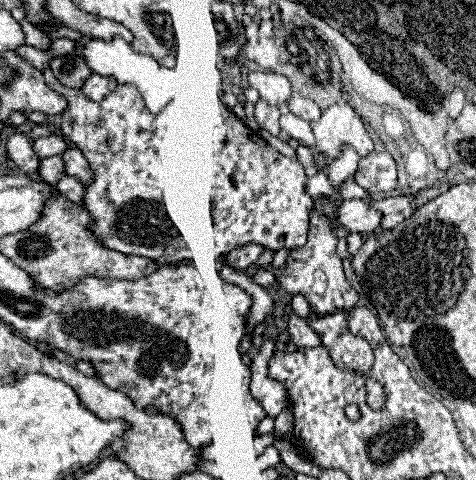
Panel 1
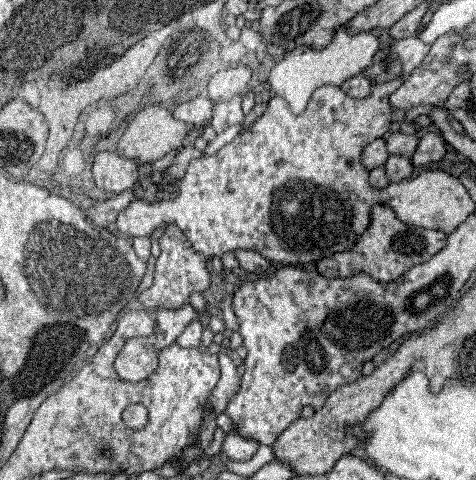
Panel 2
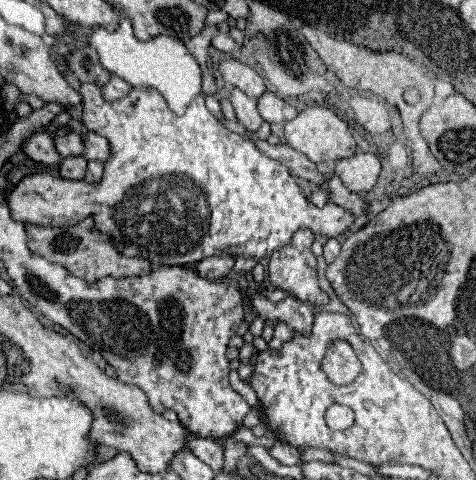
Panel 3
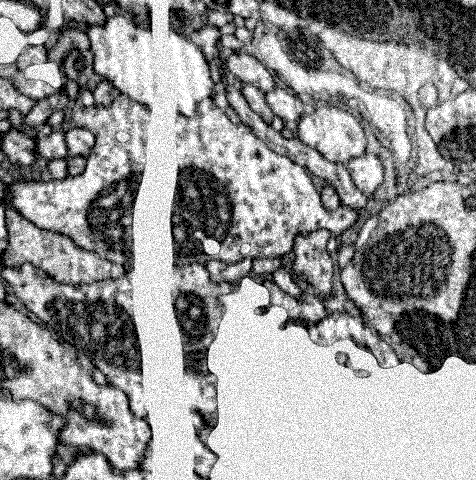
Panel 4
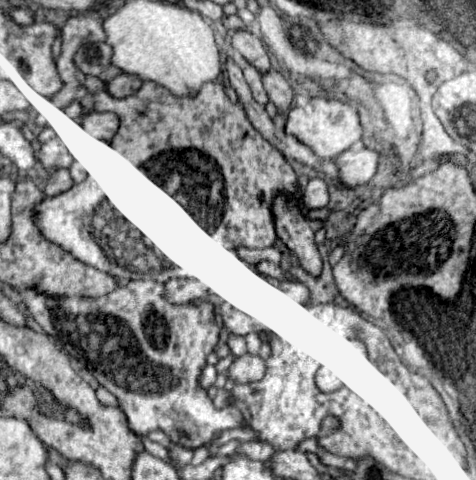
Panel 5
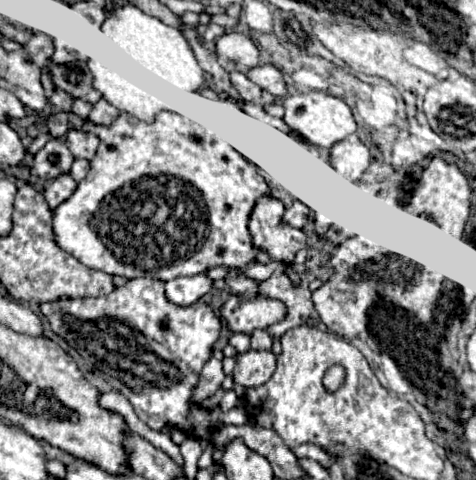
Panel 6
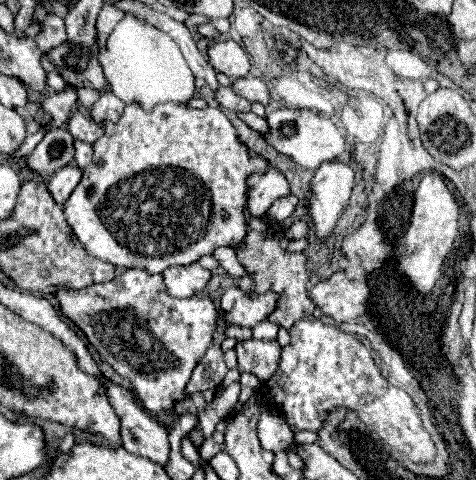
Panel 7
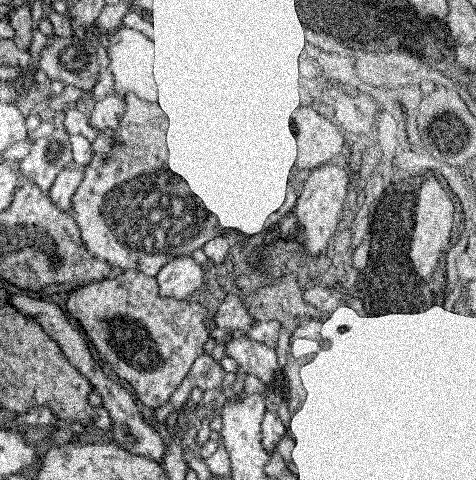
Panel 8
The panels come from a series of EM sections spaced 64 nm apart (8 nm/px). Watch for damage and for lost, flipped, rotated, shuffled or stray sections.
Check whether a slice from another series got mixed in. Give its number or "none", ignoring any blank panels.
none

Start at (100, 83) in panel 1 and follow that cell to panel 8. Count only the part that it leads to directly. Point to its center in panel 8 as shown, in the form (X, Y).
(106, 117)

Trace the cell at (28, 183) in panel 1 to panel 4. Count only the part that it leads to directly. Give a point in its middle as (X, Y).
(187, 190)

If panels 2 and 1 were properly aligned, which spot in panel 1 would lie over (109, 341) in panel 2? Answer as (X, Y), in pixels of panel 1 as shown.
(380, 340)

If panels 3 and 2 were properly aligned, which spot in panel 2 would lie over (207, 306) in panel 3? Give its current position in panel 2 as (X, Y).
(268, 306)

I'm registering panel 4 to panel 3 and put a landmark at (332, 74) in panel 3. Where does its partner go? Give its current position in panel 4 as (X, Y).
(349, 73)

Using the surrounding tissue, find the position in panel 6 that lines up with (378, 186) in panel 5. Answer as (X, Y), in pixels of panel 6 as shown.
(375, 179)

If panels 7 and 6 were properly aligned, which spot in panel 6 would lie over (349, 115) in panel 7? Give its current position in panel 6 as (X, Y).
(358, 98)

